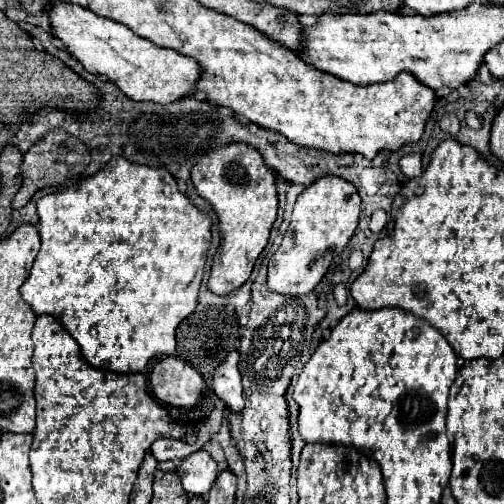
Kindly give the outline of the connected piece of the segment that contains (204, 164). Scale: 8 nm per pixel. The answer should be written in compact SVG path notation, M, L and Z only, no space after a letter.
M233 143L199 159L191 169L191 181L219 217L221 245L213 257L207 287L215 295L229 295L249 279L257 257L269 241L269 231L277 217L275 173L263 163L255 147Z

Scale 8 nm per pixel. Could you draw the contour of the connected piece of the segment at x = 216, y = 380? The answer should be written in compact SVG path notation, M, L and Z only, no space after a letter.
M231 351L213 375L213 391L231 411L241 411L245 405L237 363L239 363L239 351Z

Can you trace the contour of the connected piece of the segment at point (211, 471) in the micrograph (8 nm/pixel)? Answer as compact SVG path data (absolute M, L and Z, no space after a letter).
M199 449L181 461L181 465L177 467L177 475L187 493L205 495L215 483L217 463L207 451Z

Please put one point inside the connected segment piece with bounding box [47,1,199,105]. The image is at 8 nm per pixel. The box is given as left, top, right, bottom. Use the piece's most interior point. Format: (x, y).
(143, 71)

